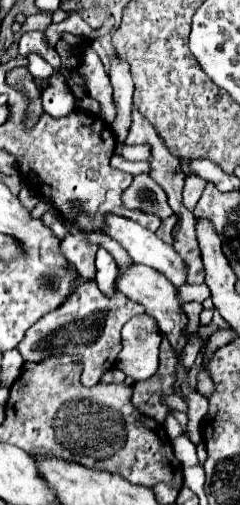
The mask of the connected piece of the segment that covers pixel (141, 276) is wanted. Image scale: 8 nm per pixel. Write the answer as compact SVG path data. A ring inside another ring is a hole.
M130 263L128 267L118 267L116 289L120 293L124 293L128 299L140 303L146 309L146 313L158 321L162 335L172 343L172 347L176 351L180 351L184 347L188 331L186 331L184 313L180 311L180 303L176 299L176 287L164 275L160 275L160 271L156 271L148 265L140 265L140 263Z

